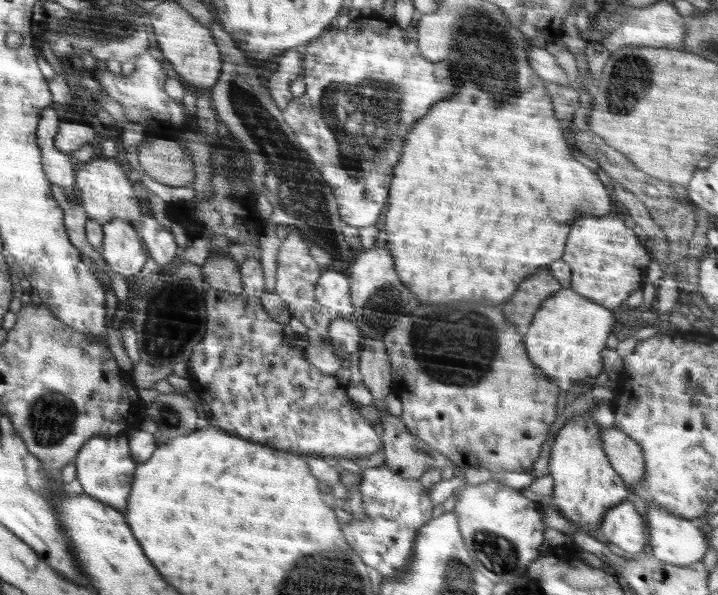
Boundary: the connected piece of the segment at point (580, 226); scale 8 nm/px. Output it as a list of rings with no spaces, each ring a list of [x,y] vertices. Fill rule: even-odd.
[[[616,213],[578,218],[572,224],[562,254],[562,259],[572,269],[570,288],[608,309],[616,310],[633,290],[643,286],[642,278],[647,276],[646,270],[652,259],[642,241],[639,231],[626,227],[623,217]]]

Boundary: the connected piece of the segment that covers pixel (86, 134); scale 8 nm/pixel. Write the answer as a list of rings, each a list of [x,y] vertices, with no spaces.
[[[63,118],[54,138],[54,147],[63,153],[73,153],[74,150],[80,150],[84,144],[94,140],[101,141],[100,138],[104,139],[104,134],[96,133],[96,130],[85,122]]]

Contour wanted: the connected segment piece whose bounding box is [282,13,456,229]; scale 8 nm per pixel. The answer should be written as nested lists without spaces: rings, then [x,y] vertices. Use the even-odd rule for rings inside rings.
[[[364,13],[352,21],[346,28],[329,27],[319,37],[312,39],[303,46],[302,51],[302,65],[304,69],[300,77],[305,82],[306,91],[300,97],[293,97],[288,105],[286,105],[286,108],[282,111],[283,118],[286,124],[294,131],[300,146],[307,152],[324,180],[332,185],[341,221],[357,229],[362,228],[362,226],[375,225],[378,222],[378,218],[380,218],[380,214],[382,214],[382,210],[384,210],[384,206],[389,202],[388,196],[392,177],[394,177],[394,167],[396,167],[396,163],[398,163],[398,159],[402,155],[404,136],[408,134],[410,126],[420,116],[424,116],[424,112],[428,112],[428,108],[436,100],[442,100],[444,96],[450,96],[452,88],[456,88],[454,80],[452,80],[450,72],[448,72],[448,64],[444,64],[444,61],[428,62],[428,60],[424,60],[419,54],[420,48],[418,48],[415,33],[413,33],[412,39],[406,40],[404,29],[394,22],[388,22],[371,13]]]

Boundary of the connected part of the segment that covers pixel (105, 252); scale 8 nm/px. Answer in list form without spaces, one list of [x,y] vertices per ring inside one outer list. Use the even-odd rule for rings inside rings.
[[[117,218],[103,224],[102,228],[100,252],[108,268],[125,277],[141,272],[148,256],[142,249],[137,227],[130,221]]]

